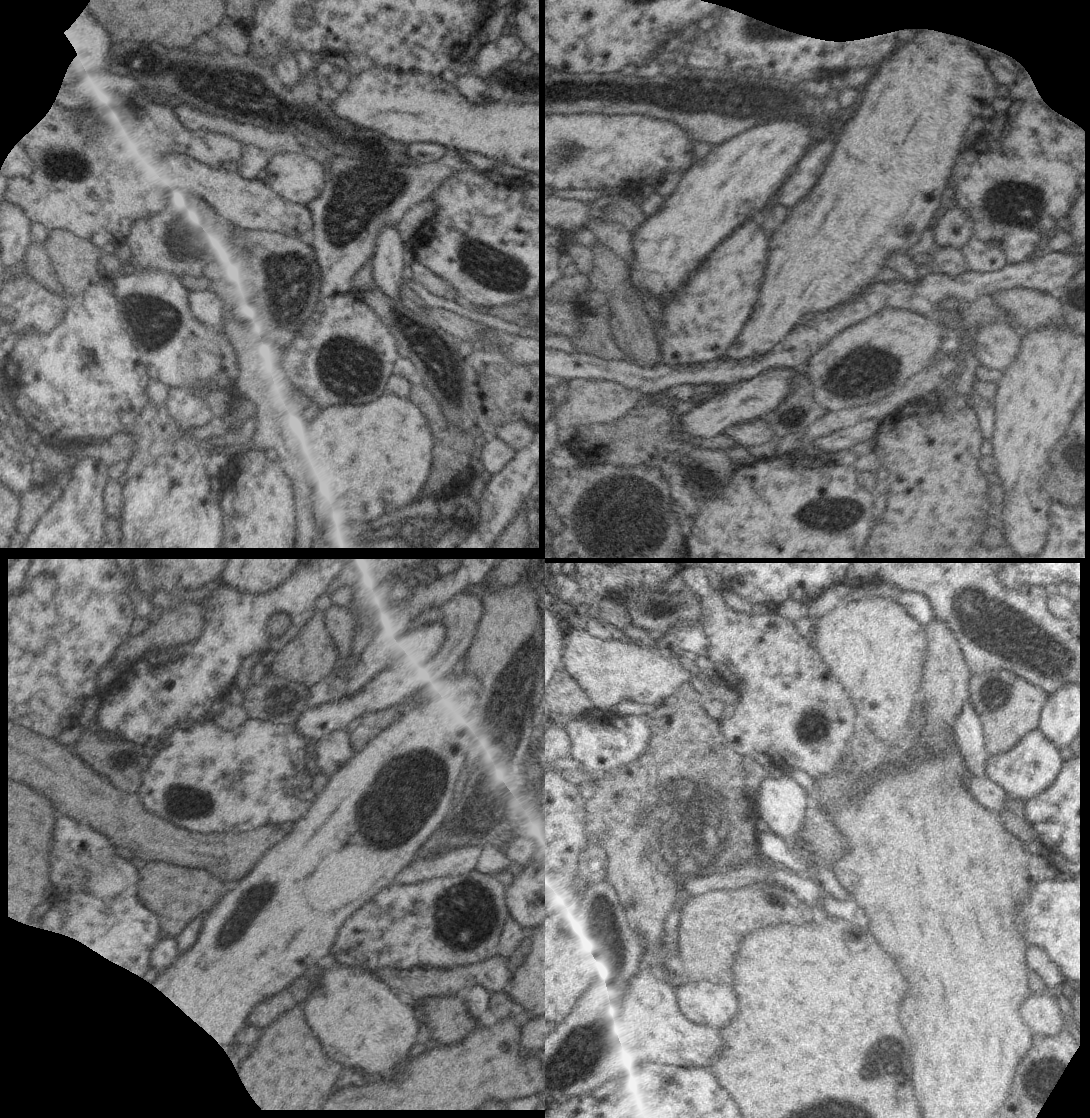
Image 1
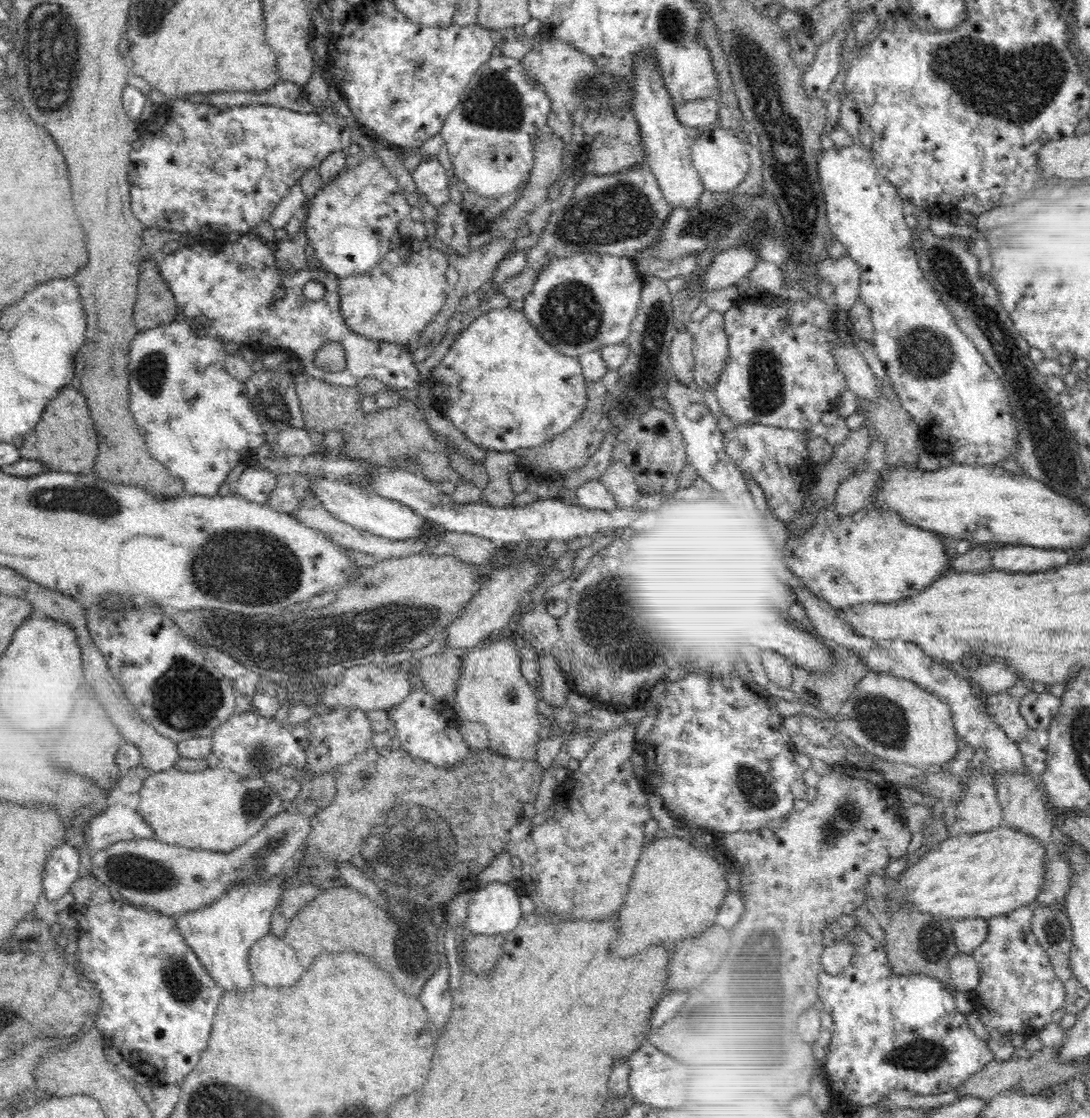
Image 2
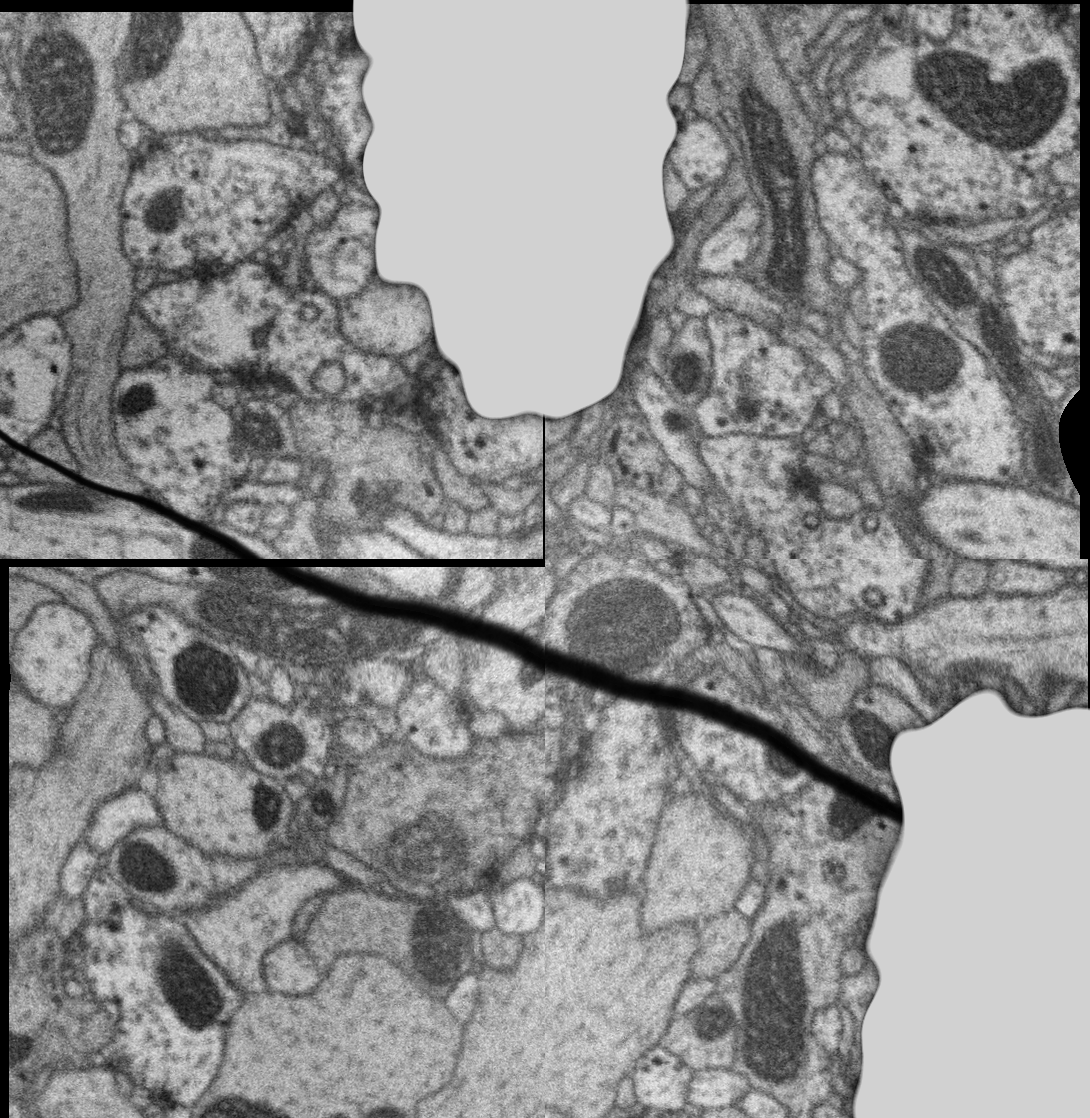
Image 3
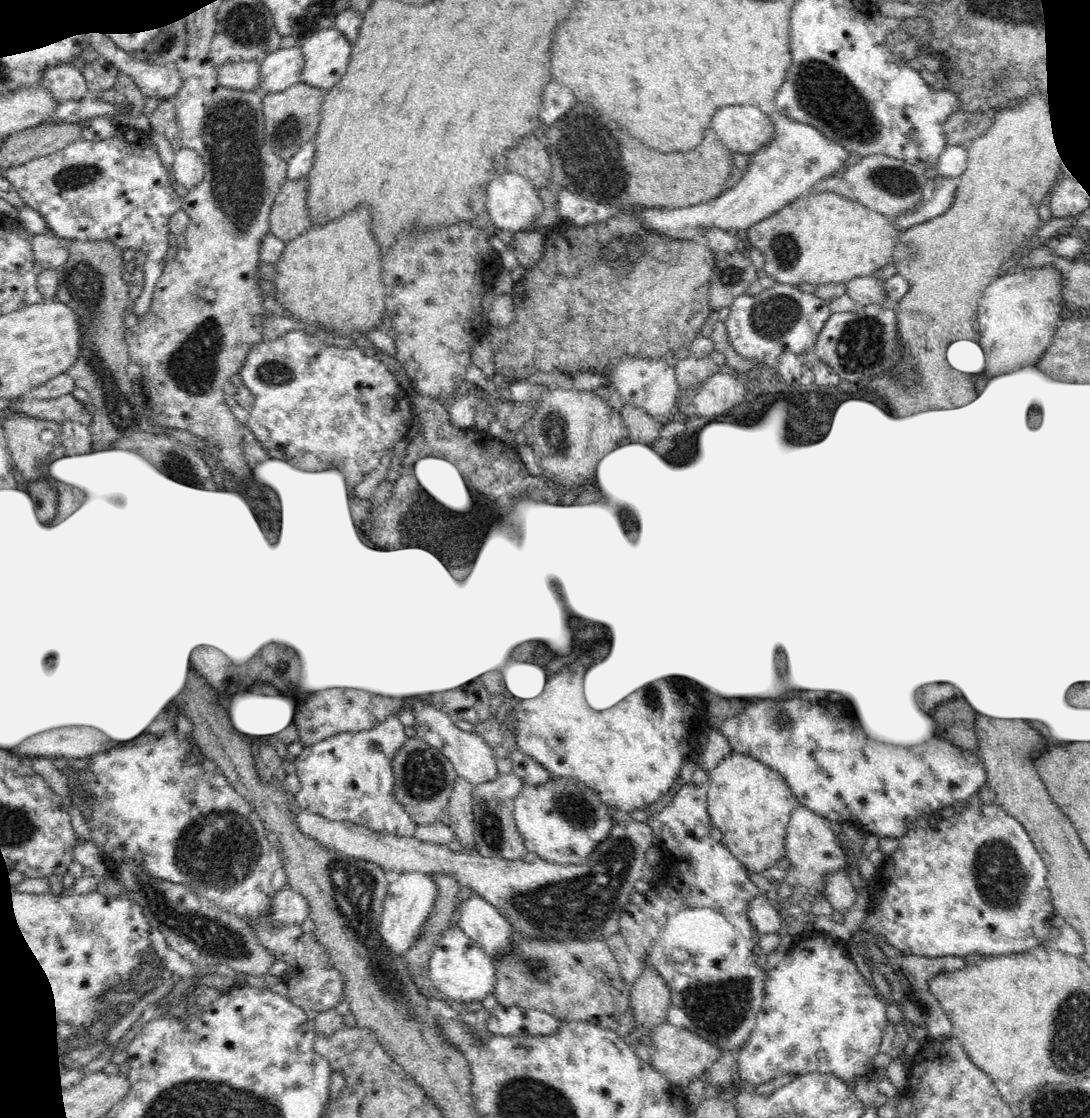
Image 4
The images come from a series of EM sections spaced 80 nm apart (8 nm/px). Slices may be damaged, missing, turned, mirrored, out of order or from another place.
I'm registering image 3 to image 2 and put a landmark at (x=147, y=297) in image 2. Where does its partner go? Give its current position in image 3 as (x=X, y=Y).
(x=132, y=332)

